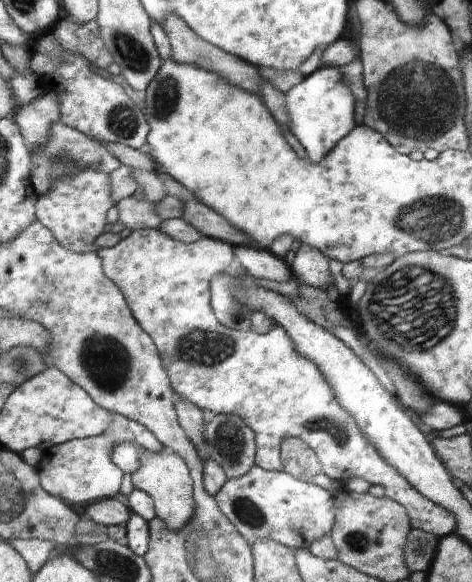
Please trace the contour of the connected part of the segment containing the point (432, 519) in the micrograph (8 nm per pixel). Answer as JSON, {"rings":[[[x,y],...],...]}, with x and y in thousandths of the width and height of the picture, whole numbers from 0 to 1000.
{"rings":[[[316,392],[282,395],[239,426],[210,430],[208,440],[216,445],[222,471],[265,509],[269,526],[278,526],[284,550],[326,584],[328,596],[341,601],[345,625],[354,625],[354,636],[362,636],[362,663],[371,677],[409,691],[426,708],[511,715],[540,749],[542,801],[561,809],[604,809],[595,784],[597,759],[606,753],[638,756],[672,780],[686,801],[686,814],[697,821],[725,833],[744,821],[769,823],[784,835],[805,833],[814,840],[816,854],[858,873],[873,909],[896,911],[928,926],[962,916],[960,883],[896,856],[850,814],[841,814],[841,808],[833,808],[811,787],[803,787],[794,770],[773,759],[748,715],[718,698],[706,667],[697,663],[672,625],[646,612],[633,612],[621,584],[600,567],[600,560],[581,558],[566,574],[540,574],[530,565],[489,565],[462,553],[451,529],[443,526],[443,485],[456,471],[498,455],[502,443],[496,424],[468,412],[434,407],[409,419],[388,419],[358,409],[337,393]]]}

